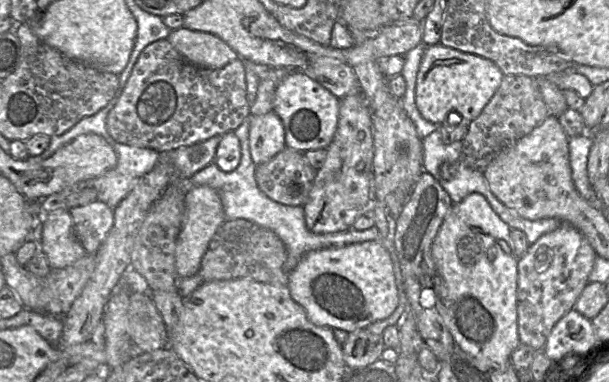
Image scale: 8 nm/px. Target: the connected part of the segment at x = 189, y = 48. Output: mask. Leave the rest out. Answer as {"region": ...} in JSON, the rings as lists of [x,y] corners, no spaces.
{"region":[[[184,26],[172,30],[167,40],[185,60],[199,67],[218,69],[240,58],[233,48],[216,35]]]}

